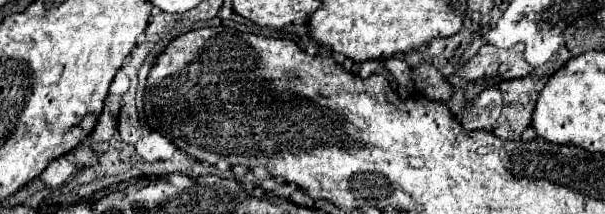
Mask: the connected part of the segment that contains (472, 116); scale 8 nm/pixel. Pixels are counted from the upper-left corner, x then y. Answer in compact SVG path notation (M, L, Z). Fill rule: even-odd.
M491 87L481 91L477 99L467 103L461 125L467 131L473 131L473 129L493 131L495 121L499 119L499 113L501 113L501 93L497 87Z

